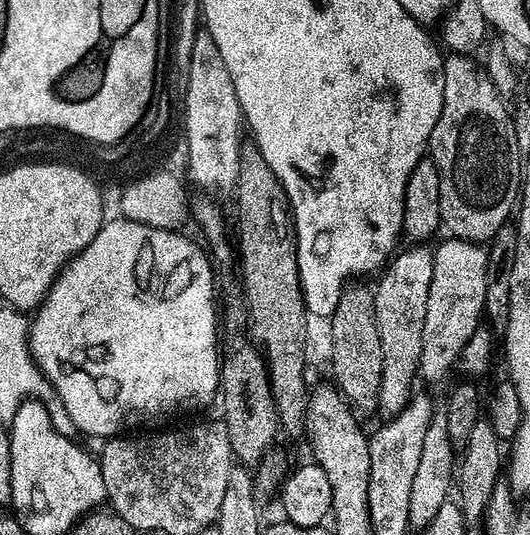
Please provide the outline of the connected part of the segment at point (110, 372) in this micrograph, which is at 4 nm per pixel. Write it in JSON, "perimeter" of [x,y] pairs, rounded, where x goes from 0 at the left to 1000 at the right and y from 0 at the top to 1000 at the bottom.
{"perimeter":[[[217,404],[209,415],[208,409],[194,413],[177,447],[119,497],[109,521],[94,535],[87,559],[70,574],[55,604],[57,662],[119,750],[123,779],[132,779],[143,802],[172,811],[183,822],[200,822],[236,806],[230,802],[243,793],[245,774],[306,774],[311,766],[336,766],[342,759],[381,759],[402,744],[406,750],[413,735],[415,594],[408,585],[404,501],[396,495],[391,469],[383,462],[381,469],[362,447],[347,439],[332,430],[304,430],[228,404]]]}

